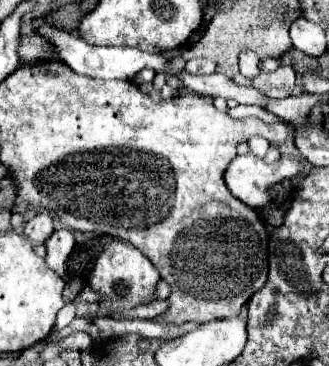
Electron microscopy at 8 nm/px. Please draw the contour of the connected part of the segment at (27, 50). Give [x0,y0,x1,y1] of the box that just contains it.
[18,34,48,62]

